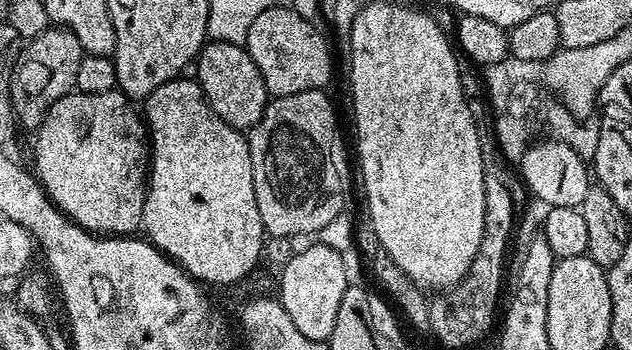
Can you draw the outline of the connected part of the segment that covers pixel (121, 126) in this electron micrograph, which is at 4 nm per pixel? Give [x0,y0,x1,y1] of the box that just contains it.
[34,89,149,236]

